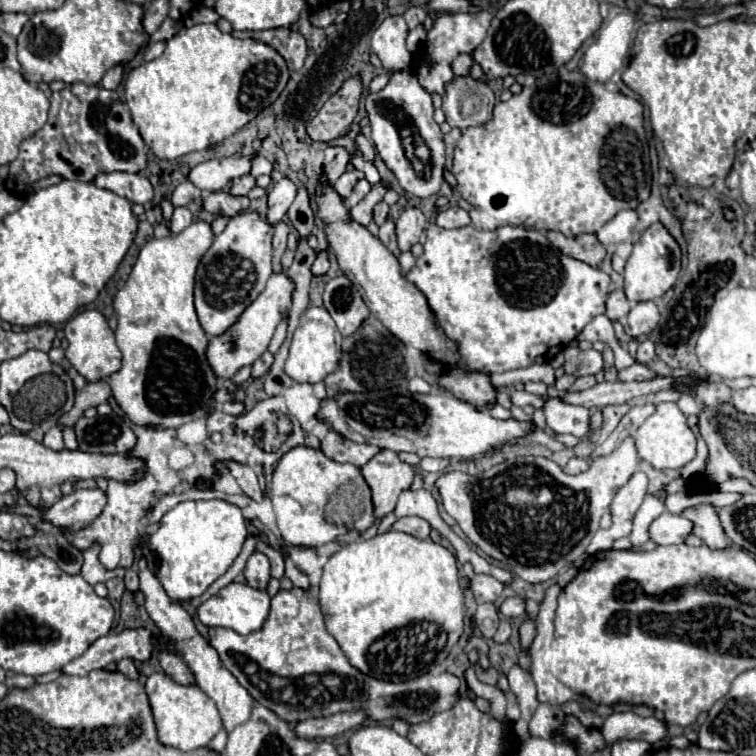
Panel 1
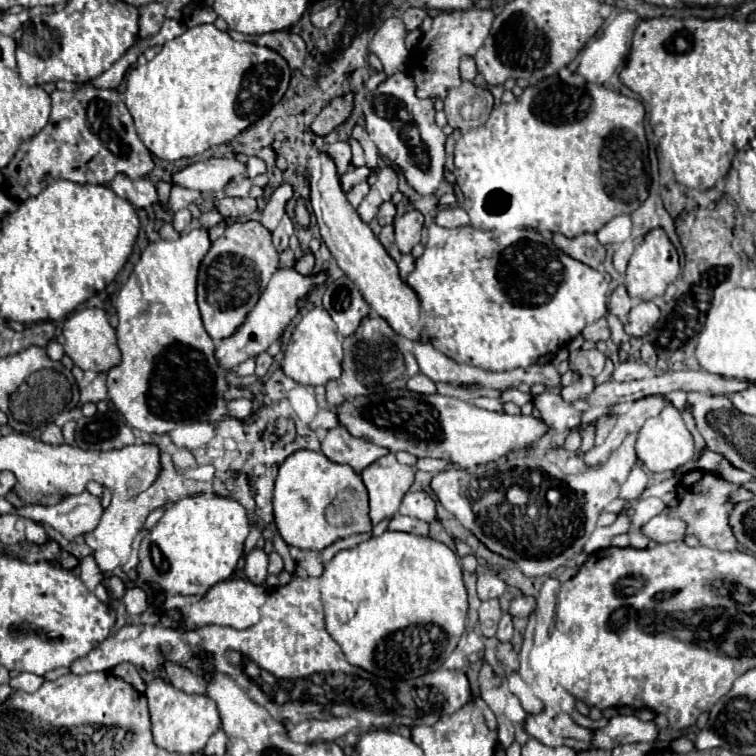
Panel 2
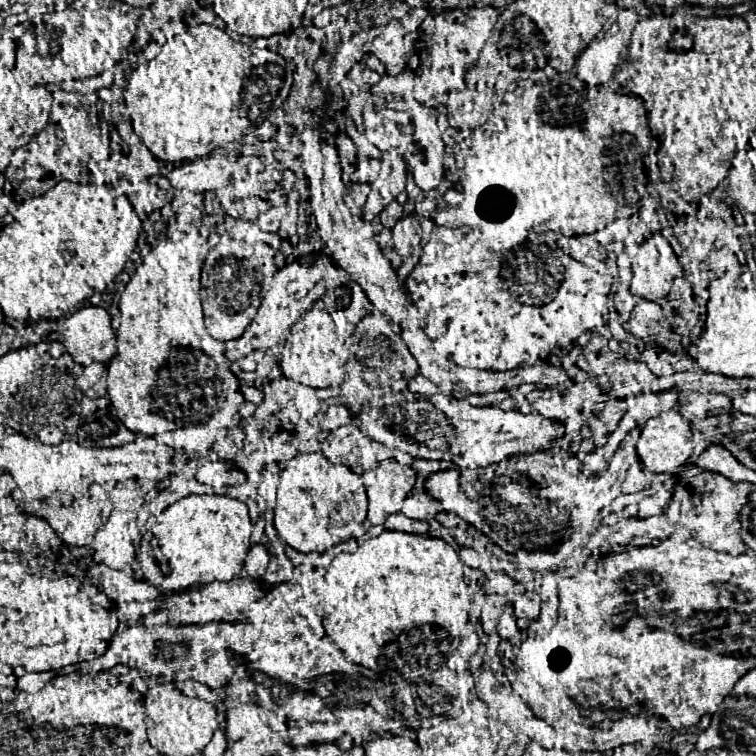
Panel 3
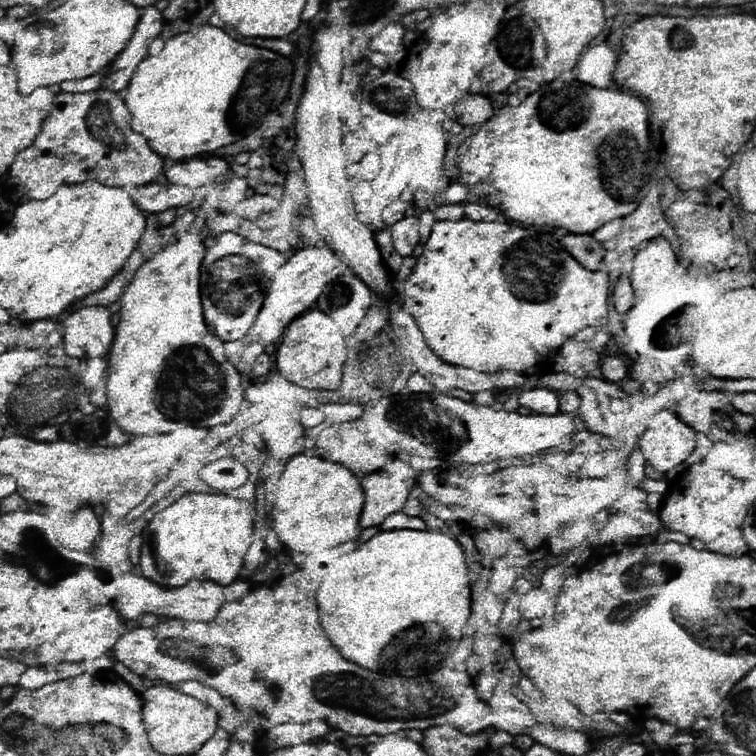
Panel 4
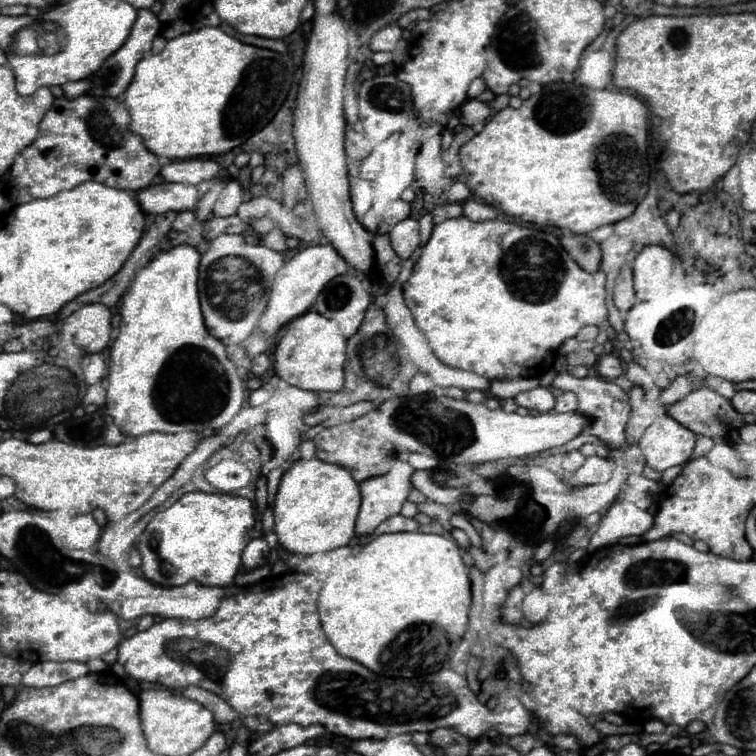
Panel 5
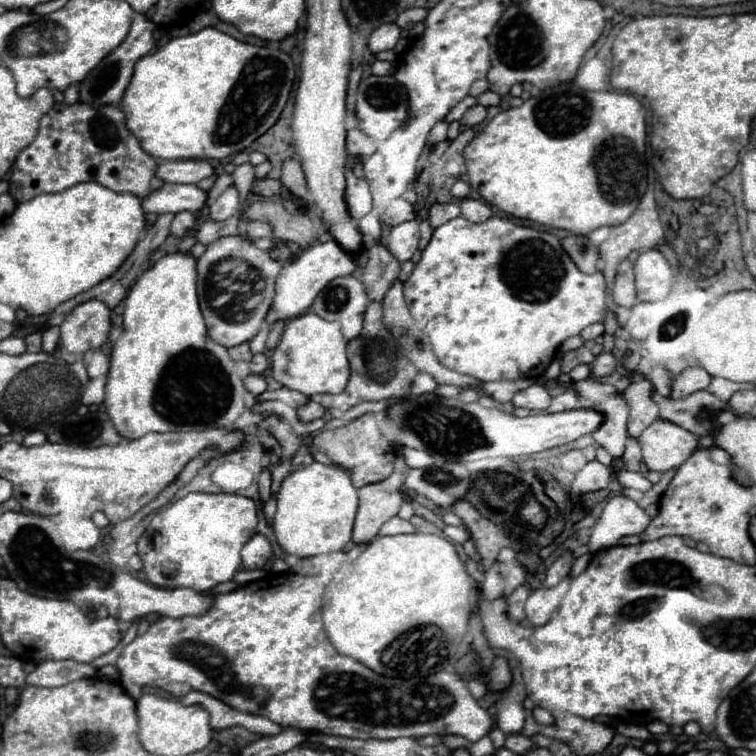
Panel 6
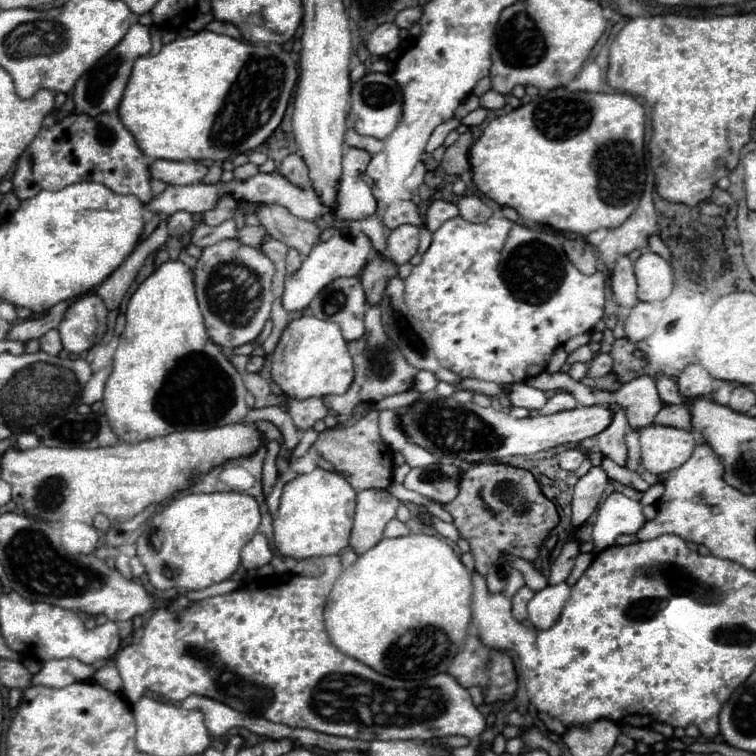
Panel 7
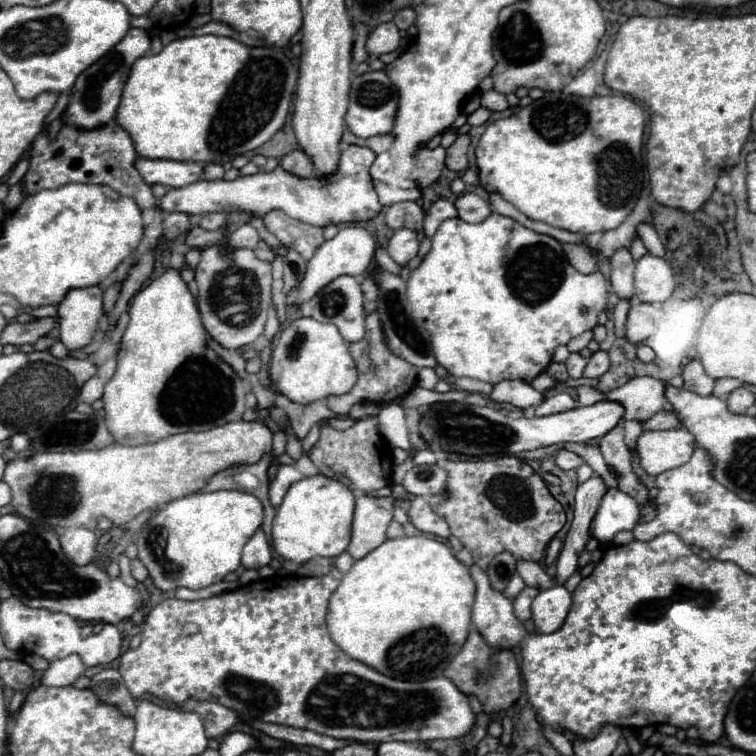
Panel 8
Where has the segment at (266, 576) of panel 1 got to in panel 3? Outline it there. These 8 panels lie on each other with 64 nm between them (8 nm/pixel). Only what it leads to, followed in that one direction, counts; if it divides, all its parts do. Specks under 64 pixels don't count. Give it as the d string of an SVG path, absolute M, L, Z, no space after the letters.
M258 542L258 544L254 544L252 548L250 548L250 552L248 552L248 556L246 556L246 572L250 574L250 576L260 576L264 570L266 570L266 564L268 564L268 550Z

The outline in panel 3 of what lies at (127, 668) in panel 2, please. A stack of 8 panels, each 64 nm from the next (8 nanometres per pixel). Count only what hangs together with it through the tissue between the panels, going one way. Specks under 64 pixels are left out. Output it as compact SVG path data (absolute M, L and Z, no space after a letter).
M118 664L118 666L114 666L114 670L116 670L116 674L122 678L122 682L128 684L132 690L140 692L142 696L146 694L148 686L146 686L144 678L142 678L134 668L130 668L130 666L126 666L126 664Z

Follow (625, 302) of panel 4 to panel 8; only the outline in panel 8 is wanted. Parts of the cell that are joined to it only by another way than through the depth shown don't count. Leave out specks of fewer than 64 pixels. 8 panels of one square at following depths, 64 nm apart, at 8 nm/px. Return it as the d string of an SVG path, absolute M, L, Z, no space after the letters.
M618 248L608 262L610 262L610 268L612 268L610 282L612 282L614 292L618 294L618 298L628 298L628 300L632 300L632 298L634 298L632 274L634 274L636 262L634 262L634 258L630 256L630 250L628 250L628 248Z

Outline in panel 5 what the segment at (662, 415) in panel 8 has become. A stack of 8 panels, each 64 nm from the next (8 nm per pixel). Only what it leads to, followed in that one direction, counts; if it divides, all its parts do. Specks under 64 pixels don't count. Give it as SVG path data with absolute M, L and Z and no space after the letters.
M698 388L684 400L674 402L672 406L664 406L664 412L672 414L676 422L694 434L710 438L726 438L730 428L744 422L738 412L734 416L734 408L726 398L708 388Z

